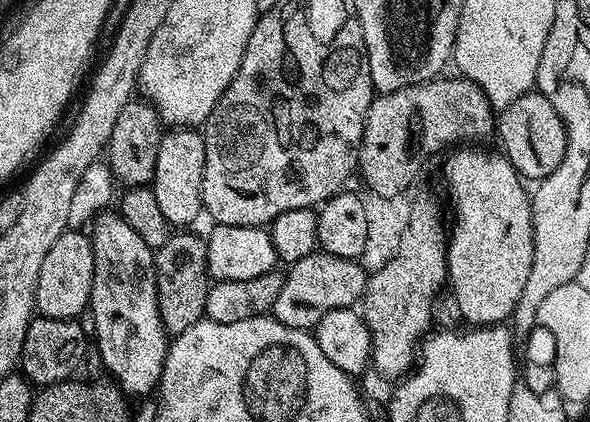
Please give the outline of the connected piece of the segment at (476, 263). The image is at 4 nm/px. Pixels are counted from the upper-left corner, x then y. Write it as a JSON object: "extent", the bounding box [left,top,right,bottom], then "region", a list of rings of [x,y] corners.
{"extent":[442,148,534,326],"region":[[[458,148],[455,154],[446,158],[442,166],[442,174],[446,177],[446,190],[450,193],[450,206],[454,209],[454,226],[449,227],[448,241],[446,243],[446,273],[448,275],[448,286],[460,306],[462,314],[461,321],[475,326],[497,326],[505,323],[511,317],[520,300],[520,292],[524,292],[524,284],[528,280],[528,272],[532,272],[532,252],[534,251],[534,229],[532,228],[532,212],[530,211],[531,195],[526,194],[523,179],[512,168],[512,164],[501,153],[489,154],[486,148]]]}

